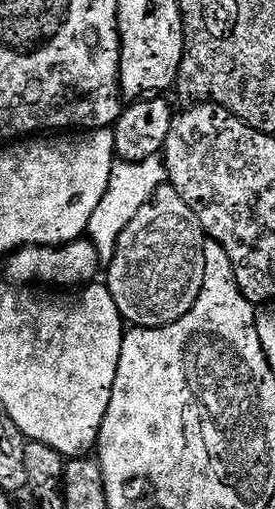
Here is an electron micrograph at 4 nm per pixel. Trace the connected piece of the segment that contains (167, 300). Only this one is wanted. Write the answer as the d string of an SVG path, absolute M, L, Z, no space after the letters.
M162 185L117 238L112 250L113 262L107 265L109 290L121 308L122 318L130 326L170 325L187 315L197 301L195 286L207 265L205 241L207 234L196 211L172 185Z

